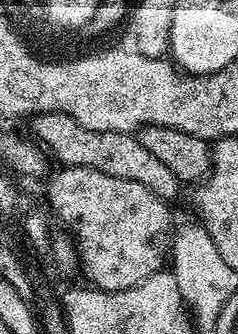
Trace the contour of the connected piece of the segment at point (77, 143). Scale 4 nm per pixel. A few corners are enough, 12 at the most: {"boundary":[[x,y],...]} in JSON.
{"boundary":[[37,114],[31,137],[61,167],[134,180],[172,204],[182,183],[136,134]]}

